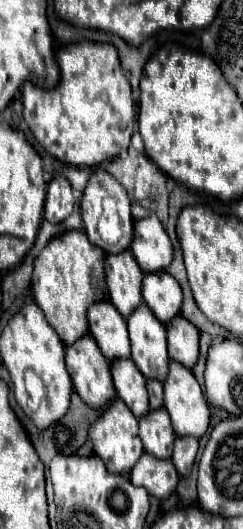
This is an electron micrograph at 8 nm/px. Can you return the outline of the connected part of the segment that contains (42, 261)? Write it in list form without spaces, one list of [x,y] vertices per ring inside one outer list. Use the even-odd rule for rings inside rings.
[[[65,231],[53,237],[35,259],[31,279],[33,299],[65,345],[77,341],[83,333],[87,333],[87,305],[105,301],[107,297],[103,261],[105,251],[89,243],[85,231]]]

